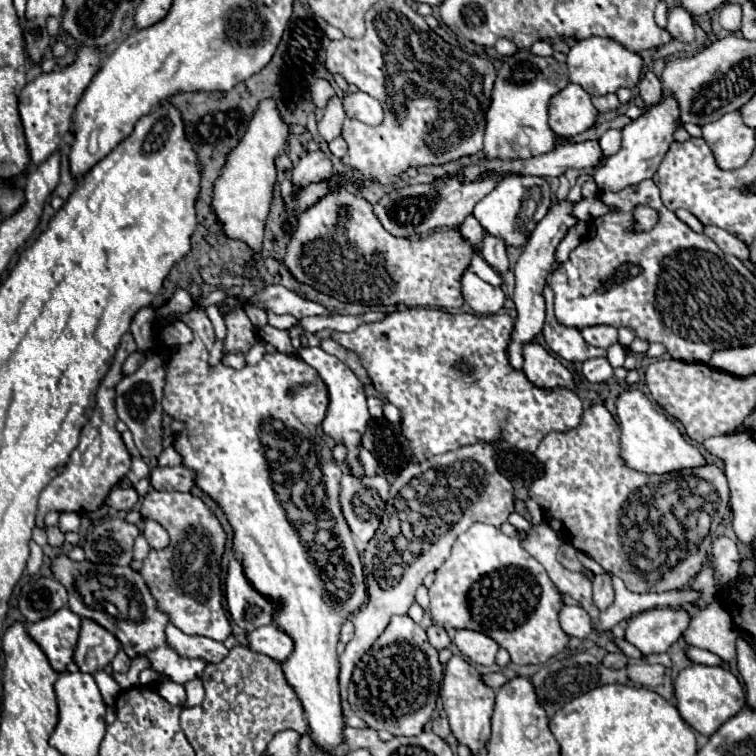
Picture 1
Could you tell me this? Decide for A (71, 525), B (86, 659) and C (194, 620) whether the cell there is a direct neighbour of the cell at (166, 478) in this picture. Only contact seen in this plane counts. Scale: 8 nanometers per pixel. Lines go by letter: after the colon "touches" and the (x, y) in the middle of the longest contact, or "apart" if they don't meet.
A: apart
B: apart
C: touches (170, 491)

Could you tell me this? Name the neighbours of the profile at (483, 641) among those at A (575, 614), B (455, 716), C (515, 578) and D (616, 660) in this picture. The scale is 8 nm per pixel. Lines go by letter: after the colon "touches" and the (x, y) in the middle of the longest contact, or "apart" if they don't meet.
A: apart
B: touches (467, 660)
C: touches (481, 633)
D: apart

